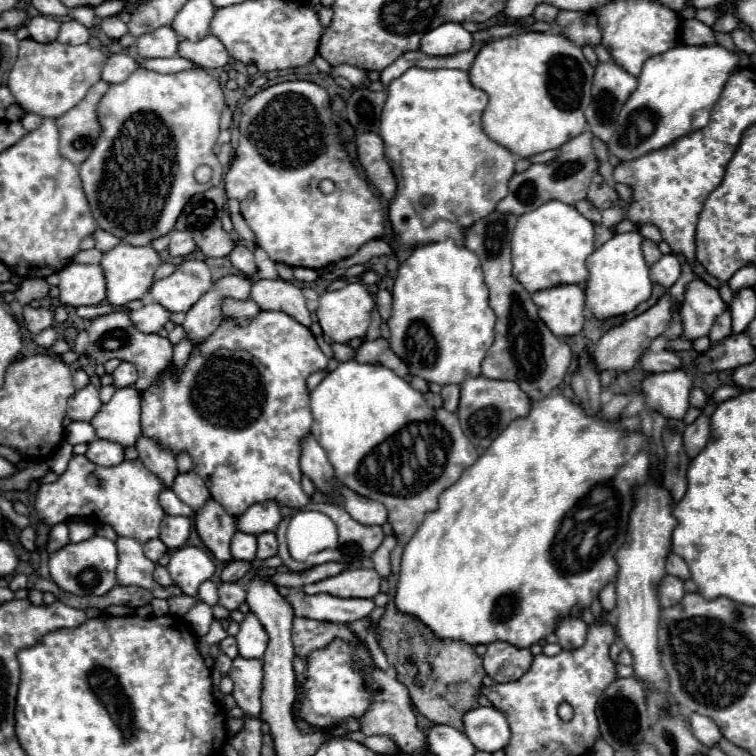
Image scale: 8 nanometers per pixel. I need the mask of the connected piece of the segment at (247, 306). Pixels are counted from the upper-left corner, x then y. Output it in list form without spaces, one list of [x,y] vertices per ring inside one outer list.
[[[225,299],[223,301],[223,317],[235,319],[237,323],[245,325],[253,315],[257,315],[261,309],[257,307],[257,303],[253,303],[251,299],[247,301],[235,301],[235,299]]]

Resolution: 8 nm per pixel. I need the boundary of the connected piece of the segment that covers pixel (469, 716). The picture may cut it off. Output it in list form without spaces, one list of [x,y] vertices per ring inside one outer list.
[[[475,707],[463,715],[465,735],[477,751],[495,753],[509,741],[507,719],[495,707]]]

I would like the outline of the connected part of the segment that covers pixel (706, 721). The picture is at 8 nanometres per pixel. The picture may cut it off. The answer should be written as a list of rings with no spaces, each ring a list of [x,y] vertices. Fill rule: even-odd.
[[[691,713],[691,715],[689,715],[689,723],[691,723],[693,735],[695,735],[705,747],[711,747],[713,743],[719,743],[721,731],[719,731],[719,727],[715,725],[713,719],[709,719],[709,717],[705,717],[705,715],[699,715],[699,713]]]

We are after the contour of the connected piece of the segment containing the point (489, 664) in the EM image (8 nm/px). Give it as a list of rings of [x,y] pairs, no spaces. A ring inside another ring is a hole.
[[[493,641],[483,655],[483,667],[487,675],[497,683],[519,679],[531,667],[533,655],[529,649],[519,649],[505,641]]]

